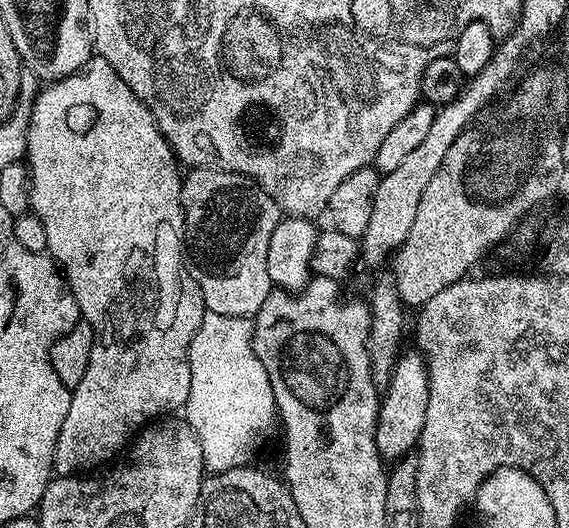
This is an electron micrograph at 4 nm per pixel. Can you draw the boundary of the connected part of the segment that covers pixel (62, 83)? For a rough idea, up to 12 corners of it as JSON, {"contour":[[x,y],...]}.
{"contour":[[97,57],[37,94],[31,209],[94,332],[57,475],[187,407],[181,163]]}

